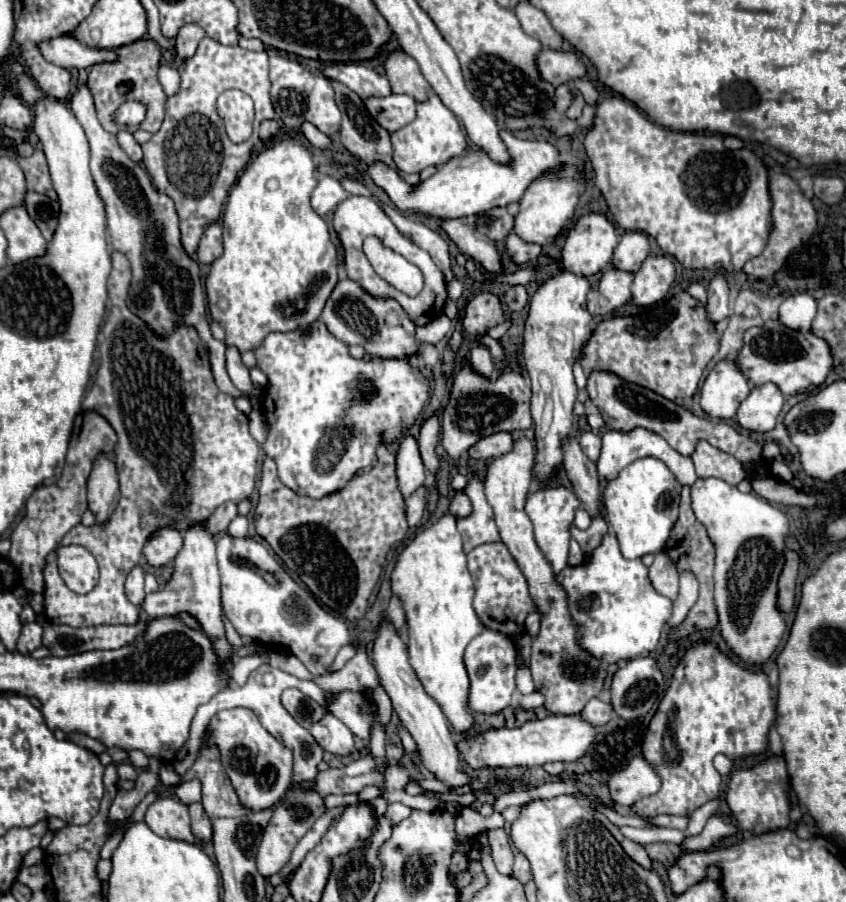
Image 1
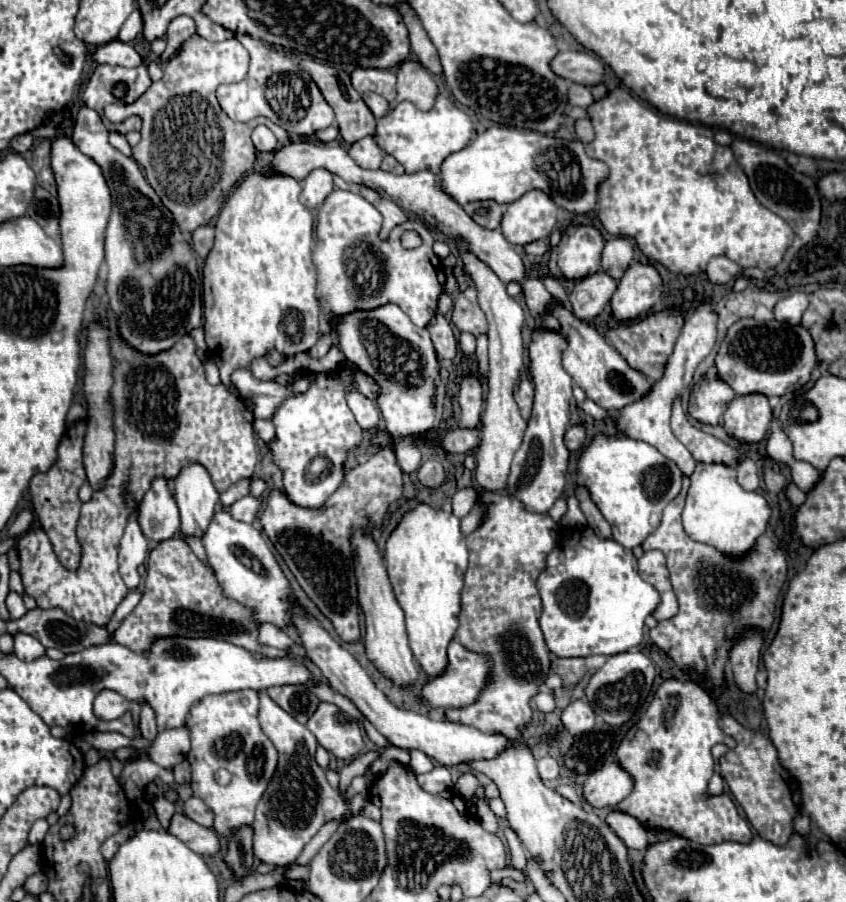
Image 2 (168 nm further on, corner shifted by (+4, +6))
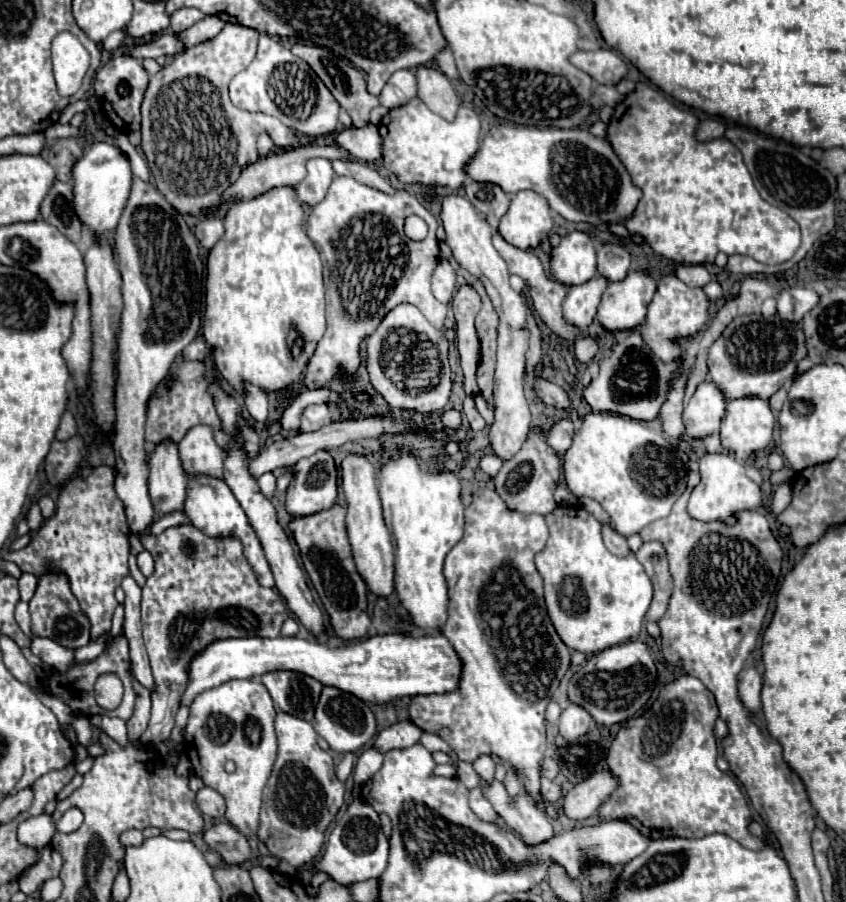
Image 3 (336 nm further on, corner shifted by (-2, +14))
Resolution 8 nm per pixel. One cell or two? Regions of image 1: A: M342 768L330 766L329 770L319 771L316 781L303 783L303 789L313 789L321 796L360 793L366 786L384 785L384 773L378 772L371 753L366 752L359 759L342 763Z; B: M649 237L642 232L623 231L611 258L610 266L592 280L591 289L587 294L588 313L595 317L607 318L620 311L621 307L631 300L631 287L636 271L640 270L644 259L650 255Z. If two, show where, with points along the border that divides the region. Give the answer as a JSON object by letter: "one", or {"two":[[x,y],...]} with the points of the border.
{"A":"one","B":{"two":[[610,266],[629,271],[633,275]]}}

